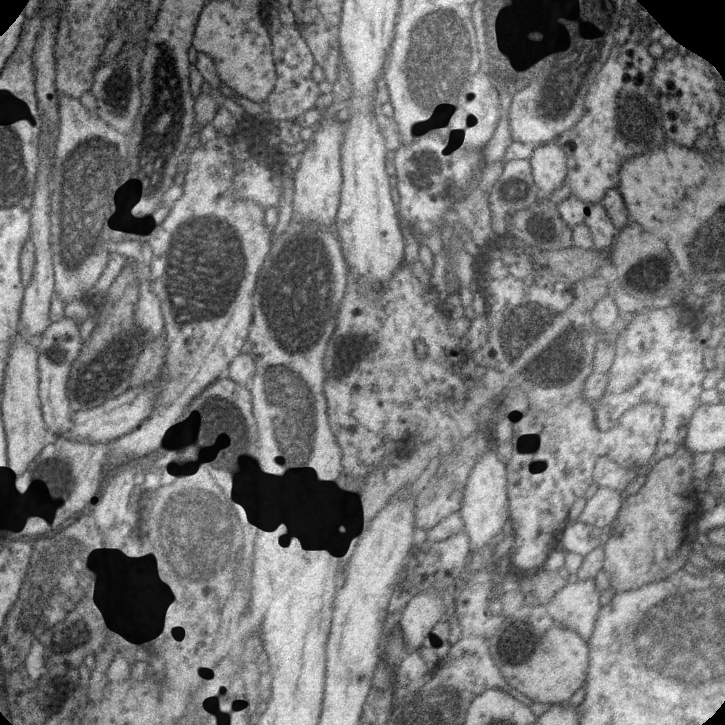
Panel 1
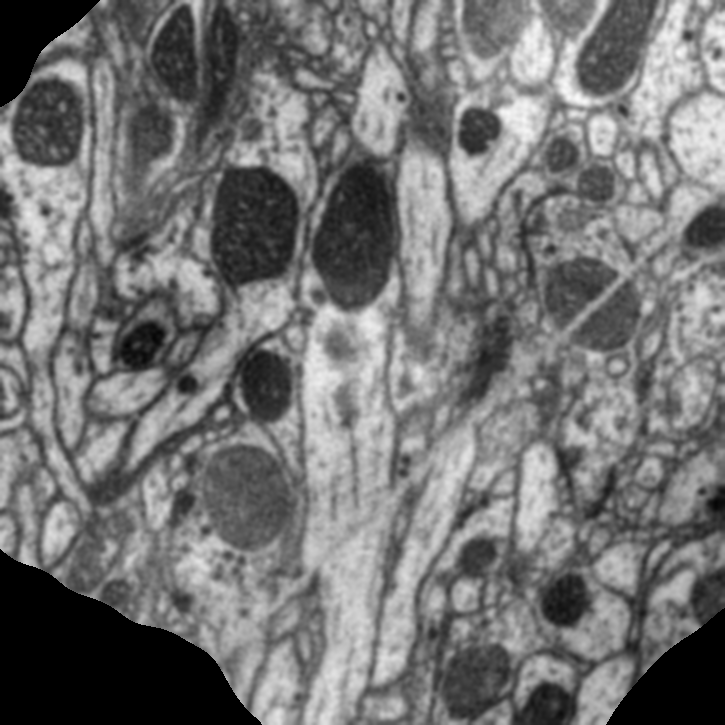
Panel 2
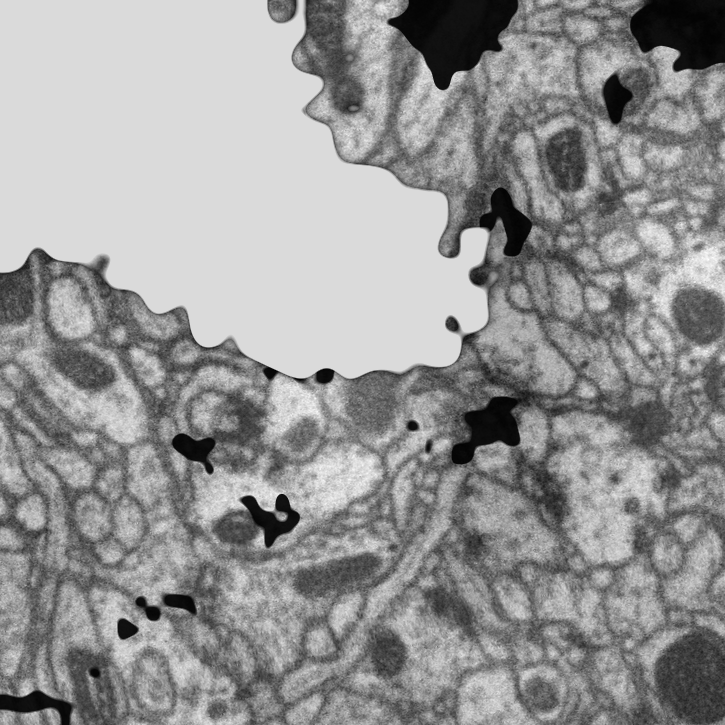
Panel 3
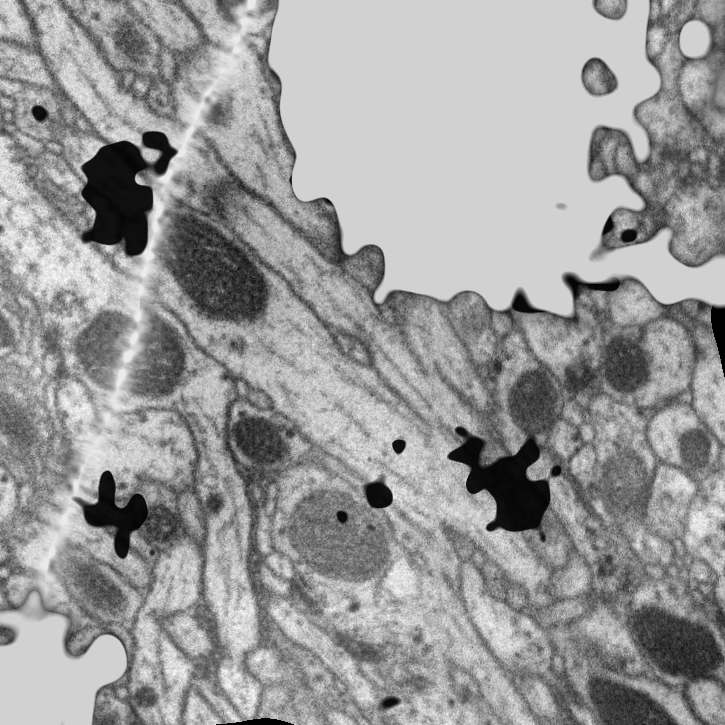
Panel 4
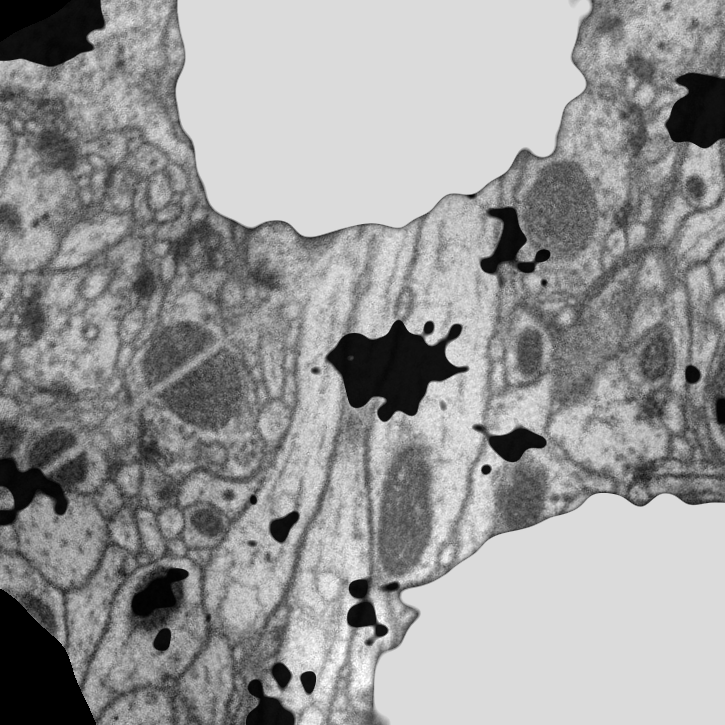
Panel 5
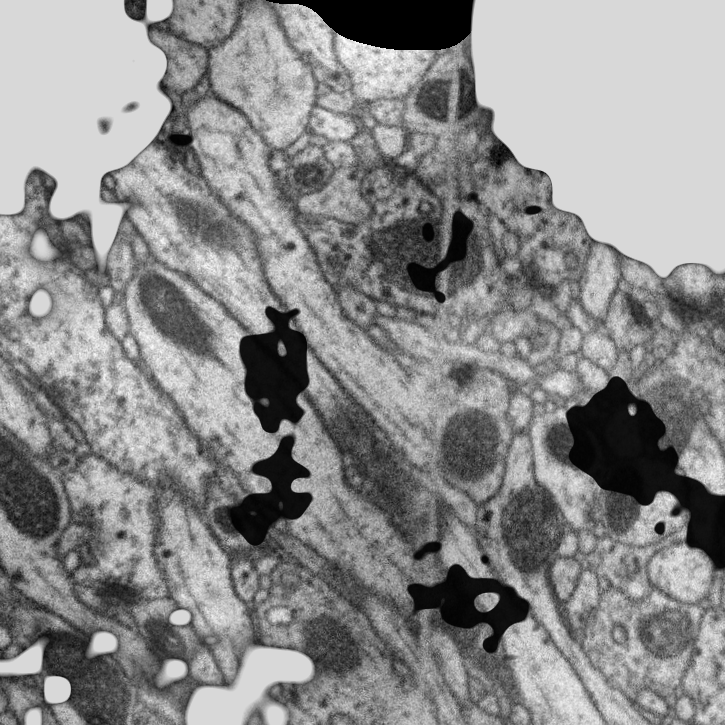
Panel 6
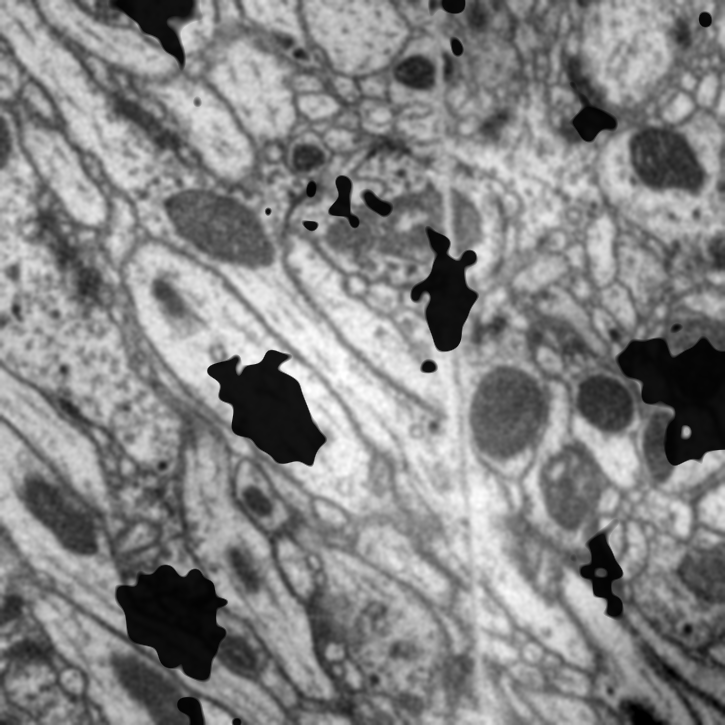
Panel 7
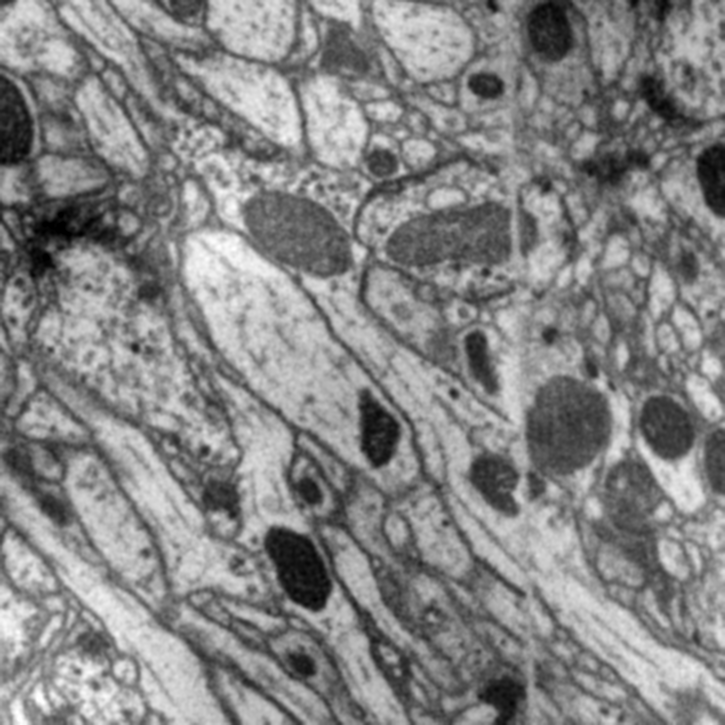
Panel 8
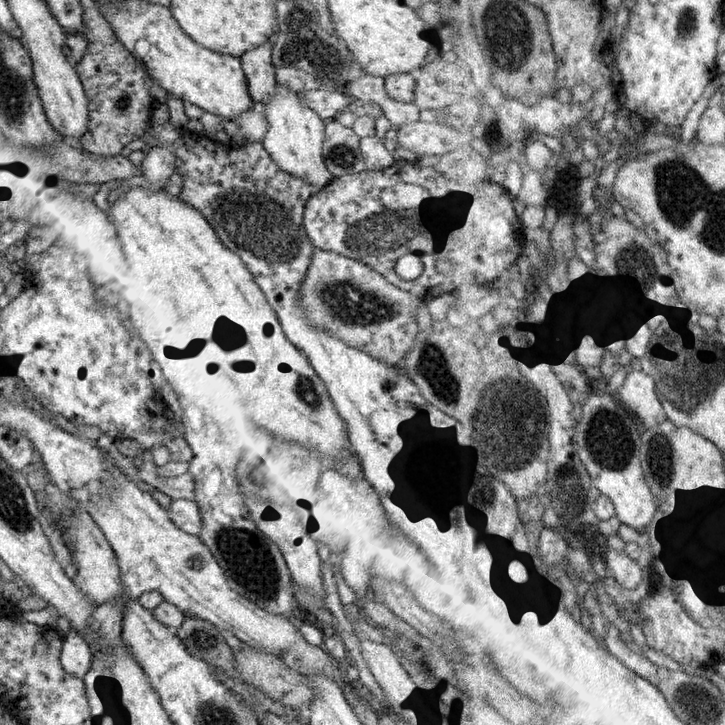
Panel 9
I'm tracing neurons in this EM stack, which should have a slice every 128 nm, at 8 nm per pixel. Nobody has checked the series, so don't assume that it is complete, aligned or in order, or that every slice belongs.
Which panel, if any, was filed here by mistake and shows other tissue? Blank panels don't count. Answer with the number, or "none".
3

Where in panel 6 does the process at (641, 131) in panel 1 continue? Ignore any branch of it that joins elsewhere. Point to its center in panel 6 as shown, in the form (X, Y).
(309, 25)

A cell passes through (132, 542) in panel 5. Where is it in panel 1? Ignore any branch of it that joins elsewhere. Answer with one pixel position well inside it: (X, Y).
(604, 232)

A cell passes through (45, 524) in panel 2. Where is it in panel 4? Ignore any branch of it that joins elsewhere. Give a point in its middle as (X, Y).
(106, 324)

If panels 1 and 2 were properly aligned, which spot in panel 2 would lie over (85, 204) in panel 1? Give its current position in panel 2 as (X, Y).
(137, 164)

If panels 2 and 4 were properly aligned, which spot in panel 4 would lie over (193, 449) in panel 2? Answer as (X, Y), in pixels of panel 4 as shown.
(267, 544)

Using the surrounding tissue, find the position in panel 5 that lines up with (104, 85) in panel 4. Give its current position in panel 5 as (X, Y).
(306, 666)

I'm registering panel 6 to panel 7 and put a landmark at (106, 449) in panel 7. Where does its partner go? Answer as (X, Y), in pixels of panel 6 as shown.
(77, 435)

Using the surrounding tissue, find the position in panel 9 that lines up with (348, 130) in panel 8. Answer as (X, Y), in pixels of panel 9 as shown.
(302, 122)

